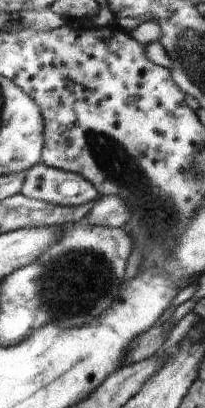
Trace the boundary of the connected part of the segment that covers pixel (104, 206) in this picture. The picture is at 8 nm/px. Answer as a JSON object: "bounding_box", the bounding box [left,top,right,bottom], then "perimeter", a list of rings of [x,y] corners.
{"bounding_box":[85,197,129,228],"perimeter":[[[102,197],[95,200],[95,205],[87,213],[85,221],[90,226],[123,228],[129,221],[129,209],[121,197]]]}

